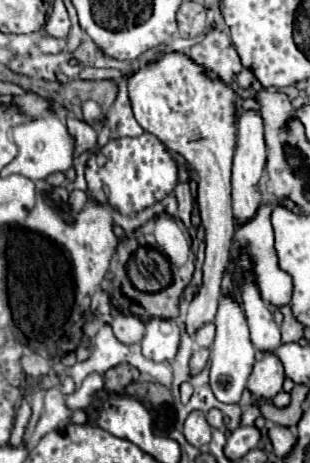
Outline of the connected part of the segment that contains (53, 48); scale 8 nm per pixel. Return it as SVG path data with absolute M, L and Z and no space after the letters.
M47 36L47 38L43 38L41 40L41 44L39 44L39 48L41 48L41 52L43 54L59 54L59 52L63 52L65 50L65 40L57 40L57 38L51 38L51 36Z

